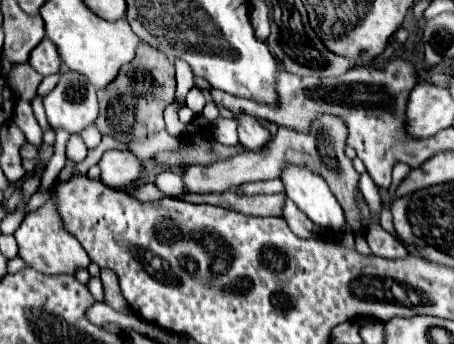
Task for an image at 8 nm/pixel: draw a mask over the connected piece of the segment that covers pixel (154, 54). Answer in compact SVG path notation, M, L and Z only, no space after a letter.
M140 43L132 63L120 69L120 75L108 87L98 91L100 115L96 127L102 135L110 135L118 141L132 141L134 137L146 137L164 129L164 109L174 101L176 93L176 69L174 63L148 43Z

